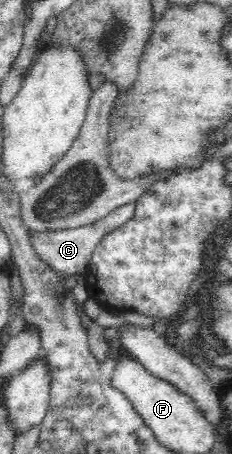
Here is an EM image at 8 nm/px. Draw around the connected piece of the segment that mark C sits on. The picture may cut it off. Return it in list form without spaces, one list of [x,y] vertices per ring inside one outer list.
[[[135,202],[116,208],[102,220],[92,225],[84,225],[75,229],[46,231],[44,234],[29,236],[32,247],[42,261],[50,265],[57,273],[65,277],[84,276],[87,272],[96,246],[112,229],[126,223],[135,214]]]

